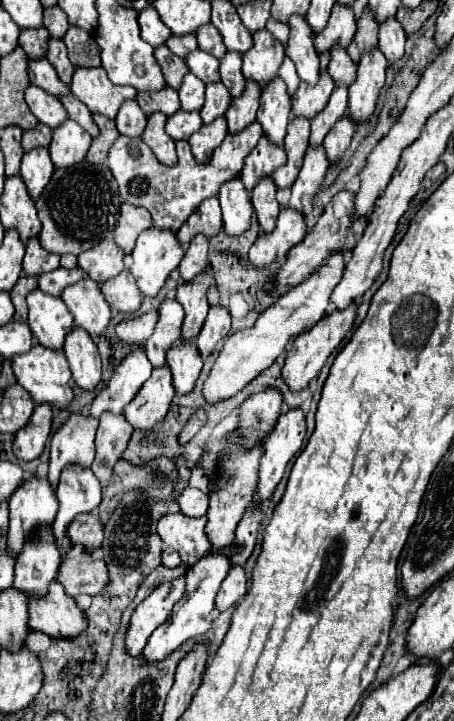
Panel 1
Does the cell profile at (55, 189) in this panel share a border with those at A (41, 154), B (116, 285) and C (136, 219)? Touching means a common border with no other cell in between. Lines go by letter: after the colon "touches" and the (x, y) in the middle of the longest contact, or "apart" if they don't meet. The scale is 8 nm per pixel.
A: touches (45, 185)
B: apart
C: touches (117, 220)

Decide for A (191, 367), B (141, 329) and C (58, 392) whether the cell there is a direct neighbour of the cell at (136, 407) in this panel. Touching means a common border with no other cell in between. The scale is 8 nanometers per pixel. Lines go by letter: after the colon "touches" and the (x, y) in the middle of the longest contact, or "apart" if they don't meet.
A: touches (171, 379)
B: apart
C: apart

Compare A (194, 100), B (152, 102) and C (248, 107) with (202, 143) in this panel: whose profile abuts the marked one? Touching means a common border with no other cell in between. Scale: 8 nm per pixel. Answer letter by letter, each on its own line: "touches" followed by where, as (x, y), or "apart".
A: apart
B: apart
C: touches (227, 124)

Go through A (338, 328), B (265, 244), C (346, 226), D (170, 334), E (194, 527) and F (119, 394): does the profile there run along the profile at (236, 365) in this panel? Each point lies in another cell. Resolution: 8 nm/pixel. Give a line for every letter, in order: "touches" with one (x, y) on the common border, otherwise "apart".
A: touches (307, 327)
B: apart
C: touches (316, 270)
D: apart
E: apart
F: apart

